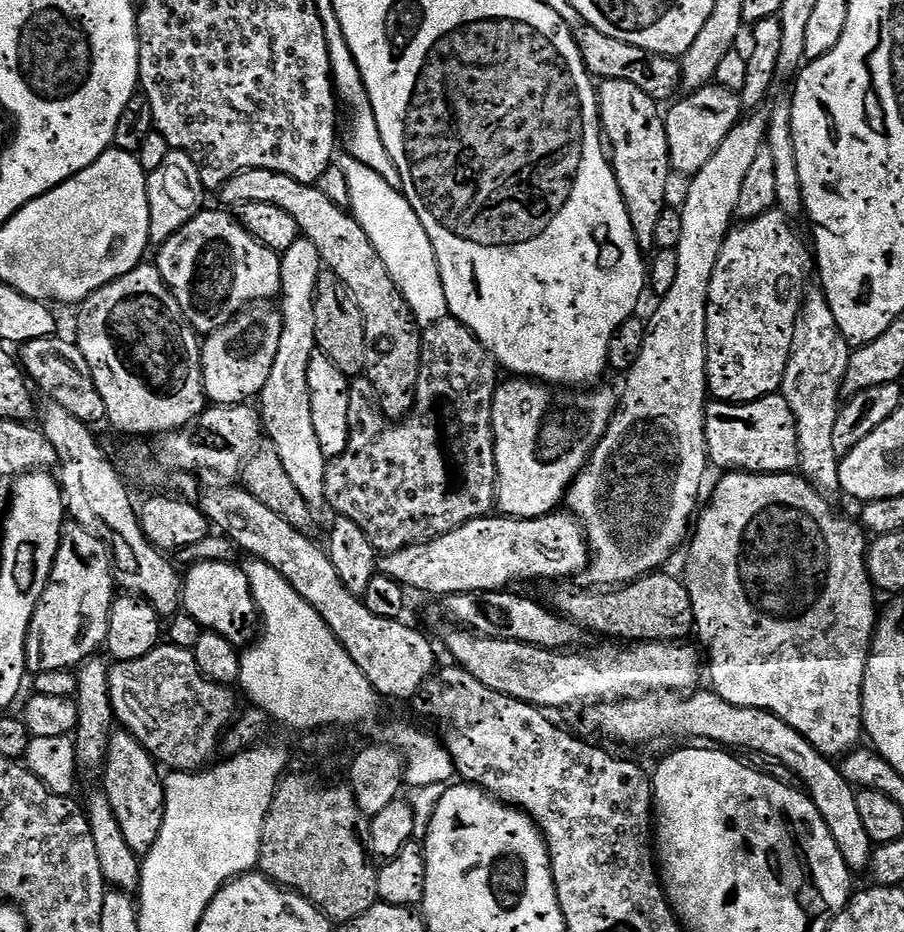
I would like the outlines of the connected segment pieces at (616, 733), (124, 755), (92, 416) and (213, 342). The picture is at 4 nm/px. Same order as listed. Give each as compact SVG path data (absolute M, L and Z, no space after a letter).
M696 690L691 694L649 692L642 696L599 702L591 705L585 711L588 713L585 714L584 720L594 731L601 732L602 735L609 736L612 740L621 740L624 744L648 744L651 740L664 740L667 736L677 736L680 742L711 742L713 745L723 746L728 750L745 748L748 752L757 752L760 758L777 760L782 766L788 768L793 777L797 776L801 780L799 783L802 785L807 799L818 810L818 814L822 814L849 870L856 873L864 868L865 871L871 865L874 845L866 834L866 826L862 826L862 818L858 818L857 789L846 782L839 767L829 757L821 755L809 740L802 738L802 734L798 734L798 730L794 730L786 722L782 722L782 718L761 708L739 708L726 702L711 690L700 691Z
M116 730L112 733L108 756L104 759L103 776L102 790L108 795L110 806L114 806L114 818L118 818L118 826L122 826L122 835L126 838L126 843L130 845L130 850L138 854L148 853L154 846L154 842L158 842L158 834L162 830L164 821L164 781L156 760L131 733L127 730Z
M49 338L30 342L24 349L22 366L33 381L44 387L48 398L58 406L70 410L74 418L89 426L104 424L106 420L106 402L102 402L102 394L98 394L98 386L94 386L94 378L90 374L90 366L82 354L79 344L71 339Z
M261 302L251 305L244 309L243 312L239 312L235 320L230 321L226 326L222 326L217 332L207 333L206 339L203 341L200 350L200 369L204 375L204 395L213 405L219 406L221 404L243 404L251 401L252 399L259 397L260 391L266 386L266 378L270 378L270 369L274 367L274 358L278 355L278 341L282 339L282 314L279 307L272 302Z

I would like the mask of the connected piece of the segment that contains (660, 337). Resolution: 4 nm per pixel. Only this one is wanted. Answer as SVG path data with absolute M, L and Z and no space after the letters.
M764 110L745 115L730 130L730 134L722 138L722 146L714 150L714 158L710 158L710 162L706 162L706 166L702 166L702 170L691 177L689 184L692 185L684 196L684 208L679 209L682 242L678 242L674 249L678 258L678 274L674 277L674 286L670 286L665 296L659 297L657 304L660 305L652 320L647 321L648 333L642 346L642 355L626 374L625 380L628 381L624 384L624 392L622 388L618 407L606 434L592 451L587 464L576 475L576 481L568 488L567 511L575 517L588 537L590 555L586 577L592 583L589 585L623 586L663 569L672 551L680 543L685 543L690 525L697 515L696 503L700 500L700 487L704 484L704 475L710 472L704 421L704 410L710 403L706 354L710 278L714 274L714 266L718 262L724 240L737 219L736 207L742 182L754 158L765 151L769 119L769 113Z

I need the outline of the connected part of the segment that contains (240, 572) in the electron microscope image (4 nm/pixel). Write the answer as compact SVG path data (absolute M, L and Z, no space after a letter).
M206 560L191 565L187 569L188 576L186 572L182 580L182 608L187 616L200 624L201 629L222 634L222 638L226 638L234 645L248 646L258 635L258 613L248 576L239 563L237 565L232 563L228 560Z

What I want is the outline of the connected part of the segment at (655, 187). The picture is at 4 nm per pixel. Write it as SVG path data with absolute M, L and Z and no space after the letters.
M600 80L598 103L600 127L610 149L612 169L630 214L633 233L640 238L651 238L666 207L664 199L668 196L668 176L672 166L661 105L638 90L638 86L621 80Z

